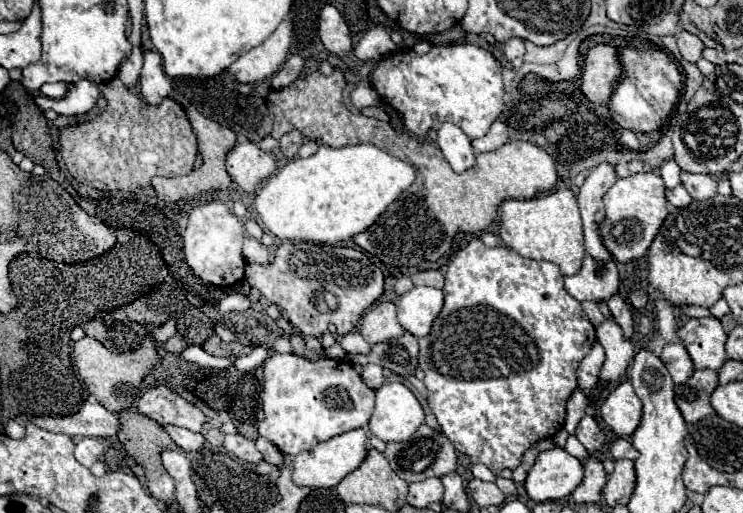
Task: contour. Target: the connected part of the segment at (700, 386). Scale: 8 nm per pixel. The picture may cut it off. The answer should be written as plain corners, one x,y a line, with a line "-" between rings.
694,370
692,378
684,384
678,384
676,404
688,424
702,420
708,414
714,414
710,404
710,394
718,386
718,374
714,370

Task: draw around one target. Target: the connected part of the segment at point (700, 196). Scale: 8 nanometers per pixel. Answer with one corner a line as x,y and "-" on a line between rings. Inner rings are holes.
682,172
682,186
688,190
688,194
694,200
708,200
716,194
716,178
710,174
690,174
690,172

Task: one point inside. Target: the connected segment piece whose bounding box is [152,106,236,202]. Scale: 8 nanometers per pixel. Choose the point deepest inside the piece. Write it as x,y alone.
215,141

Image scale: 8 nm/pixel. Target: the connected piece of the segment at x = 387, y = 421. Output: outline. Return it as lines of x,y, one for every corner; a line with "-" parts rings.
400,382
376,390
376,408
368,422
370,432
384,442
406,442
424,424
418,398

